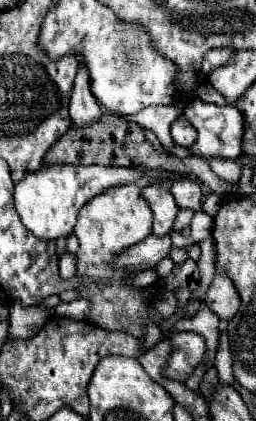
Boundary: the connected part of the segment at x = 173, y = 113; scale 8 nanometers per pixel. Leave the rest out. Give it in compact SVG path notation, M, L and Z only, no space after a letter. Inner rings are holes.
M168 104L168 106L148 106L144 110L140 110L138 114L125 117L128 121L138 122L142 128L148 128L152 130L160 144L166 148L168 154L172 154L172 148L174 148L174 140L170 136L170 126L182 116L182 110L174 104Z

